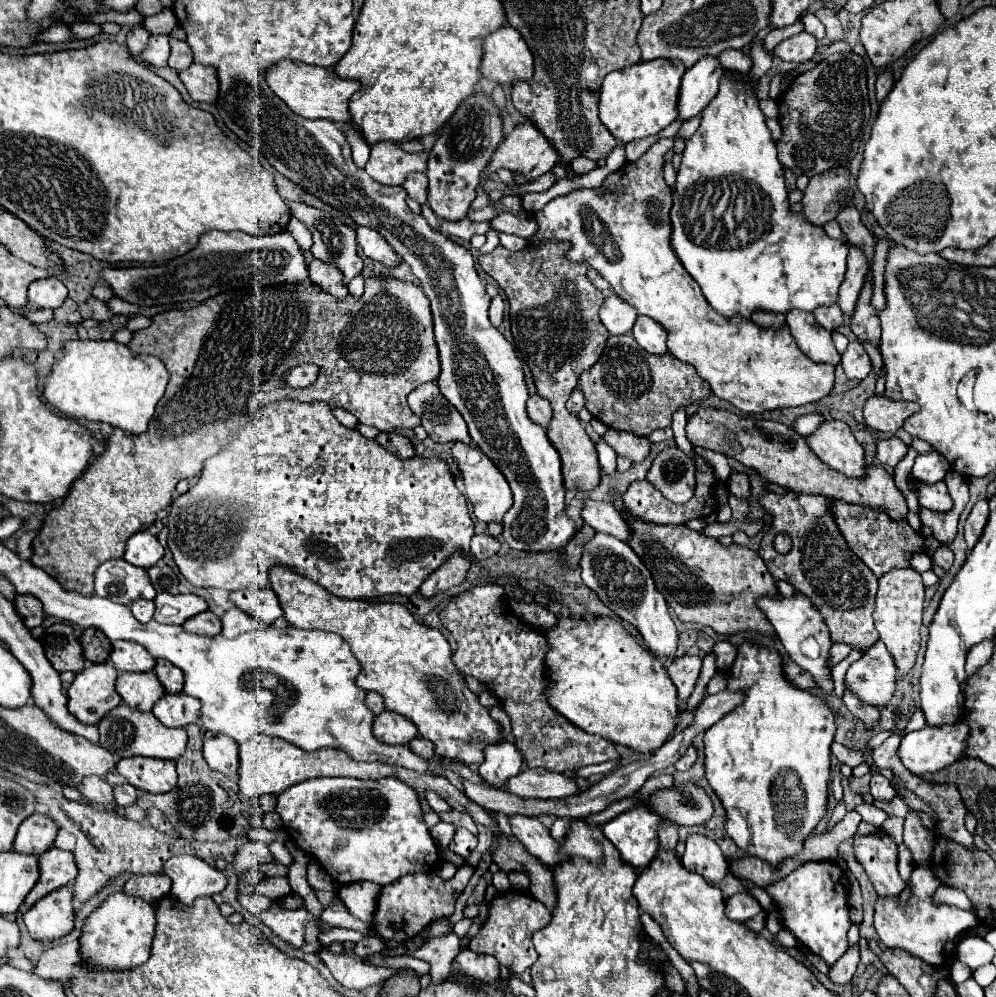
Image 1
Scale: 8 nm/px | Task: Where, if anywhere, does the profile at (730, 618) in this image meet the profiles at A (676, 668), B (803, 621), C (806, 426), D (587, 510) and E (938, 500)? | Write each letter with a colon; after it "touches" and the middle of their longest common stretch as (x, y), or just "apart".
A: apart
B: touches (763, 611)
C: apart
D: touches (623, 519)
E: apart

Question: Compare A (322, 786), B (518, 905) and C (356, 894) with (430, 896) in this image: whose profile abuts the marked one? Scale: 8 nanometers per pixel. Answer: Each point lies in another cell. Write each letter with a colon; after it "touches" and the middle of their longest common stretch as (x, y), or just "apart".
A: touches (406, 873)
B: apart
C: touches (374, 906)

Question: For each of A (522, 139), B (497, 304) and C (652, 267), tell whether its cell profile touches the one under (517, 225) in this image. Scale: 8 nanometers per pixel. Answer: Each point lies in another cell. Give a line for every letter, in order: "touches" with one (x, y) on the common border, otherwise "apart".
A: apart
B: apart
C: touches (537, 224)

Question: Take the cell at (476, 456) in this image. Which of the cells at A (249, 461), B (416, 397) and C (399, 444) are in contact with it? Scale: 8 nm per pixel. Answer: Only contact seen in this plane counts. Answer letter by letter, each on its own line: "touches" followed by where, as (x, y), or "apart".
A: touches (467, 502)
B: touches (463, 441)
C: apart

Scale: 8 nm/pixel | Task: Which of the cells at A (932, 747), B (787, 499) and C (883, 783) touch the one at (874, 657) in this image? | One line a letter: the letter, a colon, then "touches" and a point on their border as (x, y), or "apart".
A: apart
B: touches (871, 646)
C: apart

